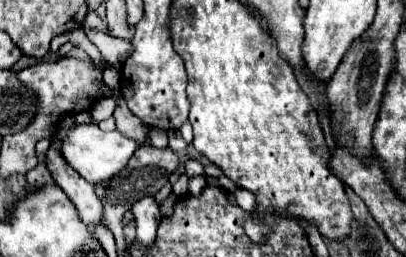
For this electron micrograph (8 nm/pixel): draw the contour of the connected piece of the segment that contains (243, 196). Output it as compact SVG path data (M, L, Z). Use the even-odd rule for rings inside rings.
M235 189L235 199L237 199L237 205L241 209L245 209L247 213L253 213L257 209L257 201L255 201L255 195L247 189Z

